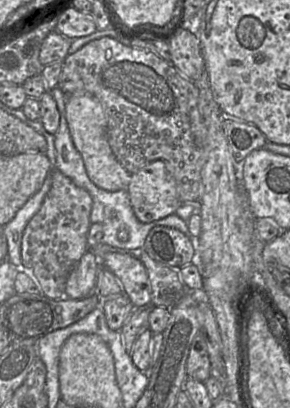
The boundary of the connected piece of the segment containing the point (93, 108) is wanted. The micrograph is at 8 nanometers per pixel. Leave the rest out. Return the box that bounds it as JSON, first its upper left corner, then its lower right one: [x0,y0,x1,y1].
[65,94,132,191]

